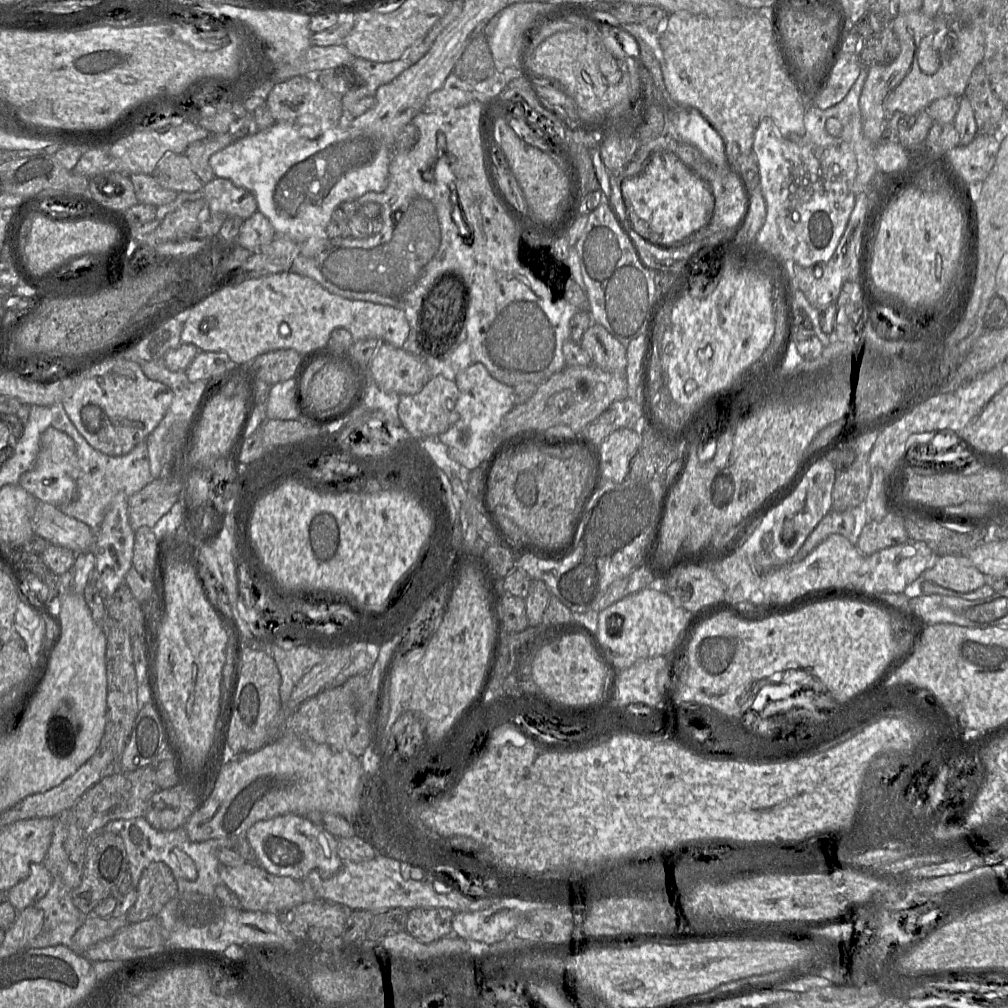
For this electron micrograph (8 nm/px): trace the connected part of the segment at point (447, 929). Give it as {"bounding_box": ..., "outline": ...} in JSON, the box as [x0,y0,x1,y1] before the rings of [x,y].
{"bounding_box":[406,908,453,942],"outline":[[[446,908],[411,909],[407,915],[406,931],[419,942],[434,942],[451,932],[453,914]]]}

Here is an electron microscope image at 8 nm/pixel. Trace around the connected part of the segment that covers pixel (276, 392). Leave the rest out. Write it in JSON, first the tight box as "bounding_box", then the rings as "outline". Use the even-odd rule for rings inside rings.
{"bounding_box":[266,379,299,420],"outline":[[[289,379],[271,385],[266,403],[266,418],[293,420],[299,416],[294,399],[294,380]]]}

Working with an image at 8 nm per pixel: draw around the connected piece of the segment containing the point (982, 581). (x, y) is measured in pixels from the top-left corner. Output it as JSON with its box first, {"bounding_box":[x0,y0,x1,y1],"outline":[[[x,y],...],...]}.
{"bounding_box":[922,556,986,593],"outline":[[[939,556],[932,568],[922,573],[922,579],[946,589],[965,593],[974,591],[986,584],[986,576],[968,556]]]}

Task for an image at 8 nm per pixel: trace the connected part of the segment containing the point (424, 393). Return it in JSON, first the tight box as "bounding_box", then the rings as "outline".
{"bounding_box":[398,374,459,444],"outline":[[[441,374],[432,377],[418,393],[400,395],[398,417],[412,436],[410,439],[421,444],[418,438],[438,437],[446,432],[459,418],[457,399],[458,388],[455,381],[448,380]]]}

